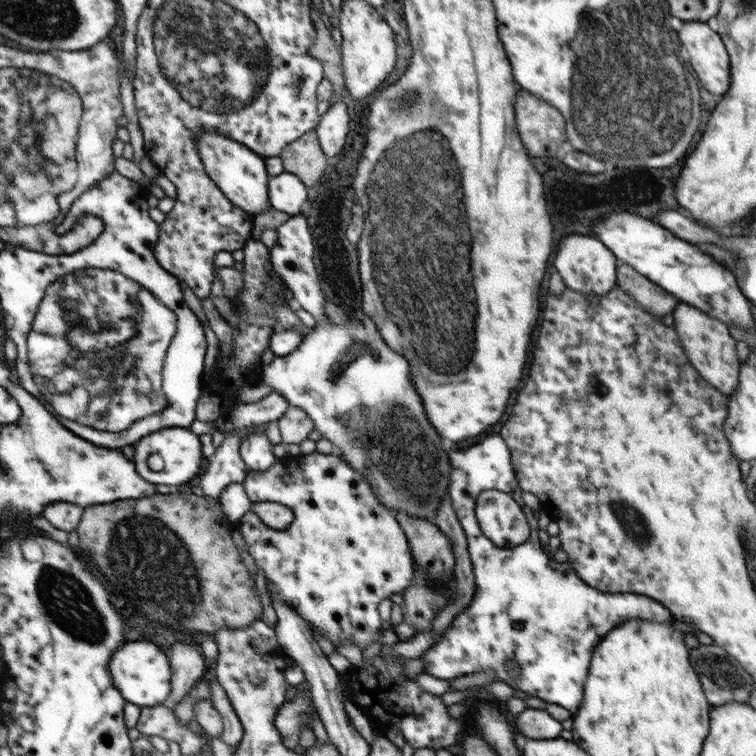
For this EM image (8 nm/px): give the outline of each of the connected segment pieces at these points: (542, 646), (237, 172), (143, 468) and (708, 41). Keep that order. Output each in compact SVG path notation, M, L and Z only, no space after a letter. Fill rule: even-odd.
M499 435L488 436L468 450L450 452L450 464L452 470L449 478L449 496L467 538L467 549L475 578L475 595L470 606L456 616L445 630L443 638L423 653L423 672L431 674L434 678L449 681L475 672L494 671L498 681L510 684L515 690L522 690L530 696L538 696L550 704L558 704L574 714L584 700L584 684L594 649L600 640L627 620L641 618L652 622L668 622L673 618L670 618L670 612L662 604L658 604L657 600L649 596L633 592L602 592L592 588L577 576L568 561L555 562L551 553L544 551L538 537L539 526L534 511L522 501L523 490L518 484L510 449ZM484 490L508 493L522 507L531 528L528 540L524 544L514 548L500 548L486 538L475 515L477 496ZM511 660L517 664L517 677L514 678L507 667Z
M216 131L200 133L197 136L197 149L206 174L233 205L239 206L254 216L270 207L268 198L270 175L266 170L265 159L258 156L258 153Z
M164 428L160 432L154 432L146 438L142 438L138 444L136 444L136 452L134 452L134 464L136 464L136 472L152 482L152 484L168 484L168 486L178 486L178 484L184 484L192 480L198 472L200 472L200 466L202 466L202 460L204 456L202 454L202 448L199 440L199 436L196 436L194 432L186 430L186 428ZM150 454L160 454L166 462L164 470L160 472L152 472L148 466L146 466L146 458Z
M694 20L685 21L682 30L678 32L684 48L688 50L688 62L696 70L702 87L706 88L713 96L726 94L729 91L731 83L730 57L727 53L724 41L717 31L712 31L705 22Z

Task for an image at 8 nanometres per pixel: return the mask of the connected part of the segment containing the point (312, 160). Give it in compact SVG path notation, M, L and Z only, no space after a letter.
M315 129L287 144L279 157L285 171L298 176L306 186L314 186L328 166Z

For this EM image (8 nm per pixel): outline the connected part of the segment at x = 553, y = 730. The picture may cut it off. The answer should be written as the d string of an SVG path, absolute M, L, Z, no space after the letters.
M524 710L516 718L516 728L520 734L534 738L534 740L546 740L546 738L558 738L562 732L562 723L554 720L544 710Z

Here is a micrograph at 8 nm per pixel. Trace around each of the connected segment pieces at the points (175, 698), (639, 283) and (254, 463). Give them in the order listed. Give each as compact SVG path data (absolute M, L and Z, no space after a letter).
M192 642L176 643L172 652L169 650L168 657L172 668L171 691L163 705L174 711L175 706L188 696L194 683L204 674L205 657Z
M618 263L617 265L617 286L632 301L636 301L638 305L642 306L644 311L656 317L663 318L665 315L673 313L676 305L683 303L667 290L638 274L627 264Z
M253 432L240 445L240 455L248 470L266 470L272 466L276 458L272 452L273 445L265 434Z

